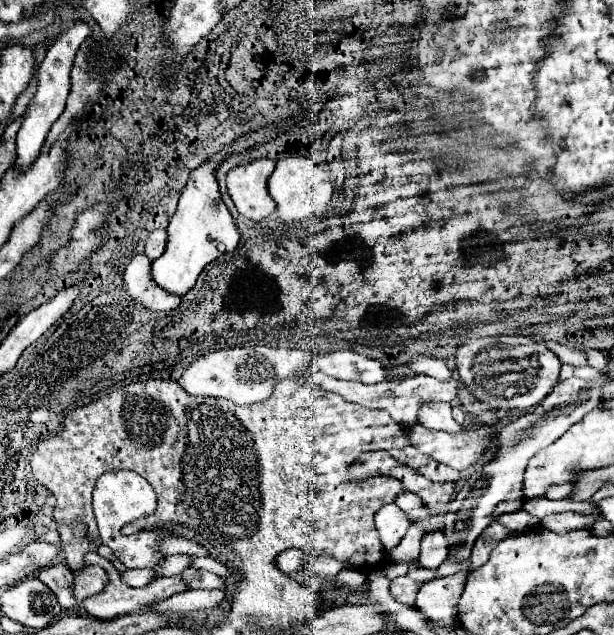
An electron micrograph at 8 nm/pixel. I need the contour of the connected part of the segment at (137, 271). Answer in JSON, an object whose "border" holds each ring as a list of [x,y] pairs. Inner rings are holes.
{"border":[[[136,255],[128,263],[128,269],[124,273],[124,283],[126,283],[128,293],[138,303],[148,307],[150,311],[176,309],[176,305],[180,305],[182,297],[162,289],[160,285],[156,285],[152,279],[152,273],[150,273],[150,265],[152,265],[152,261],[144,255]]]}

